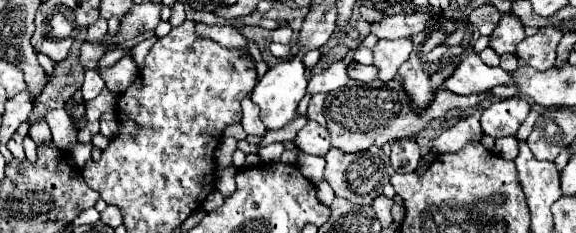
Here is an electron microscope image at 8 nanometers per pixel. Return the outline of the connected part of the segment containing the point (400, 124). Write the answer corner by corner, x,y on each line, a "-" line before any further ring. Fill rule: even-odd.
395,79
391,81
347,81
347,85
331,91
323,103
323,115
327,119
327,131
331,135
331,145
343,149
345,153
357,153
365,151
371,145
383,147
387,141
395,141
401,137
415,137
421,133
429,121
443,117
451,109
471,109
481,105
489,97
487,93
475,93
475,95
455,95
443,87
435,89
435,97
427,109
413,109
409,95
405,93
403,85

